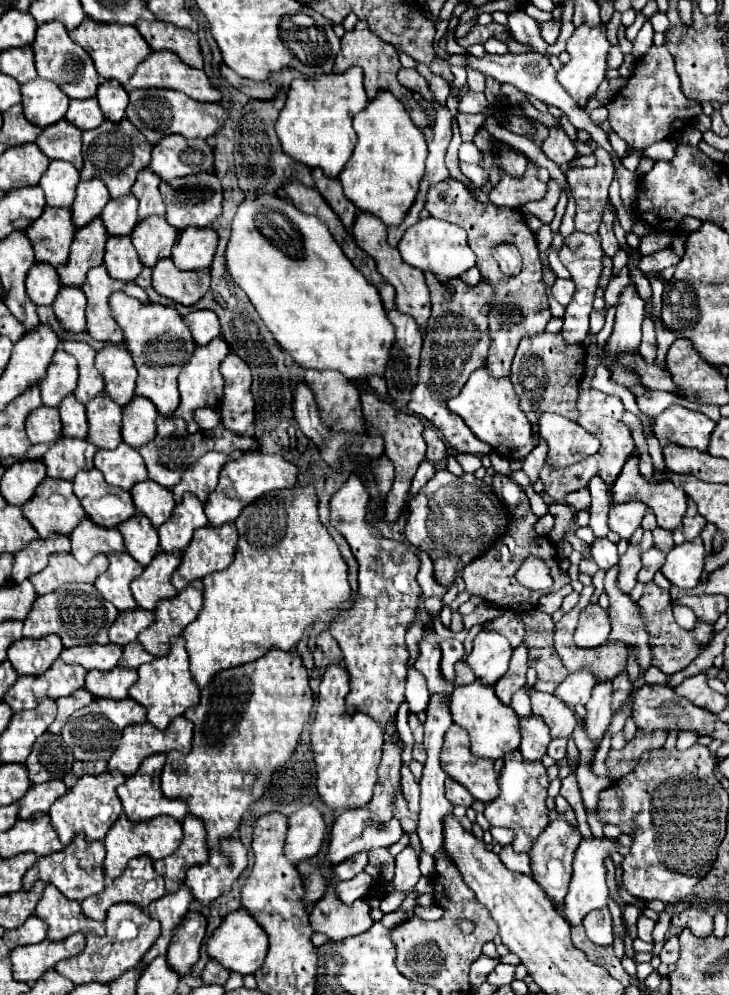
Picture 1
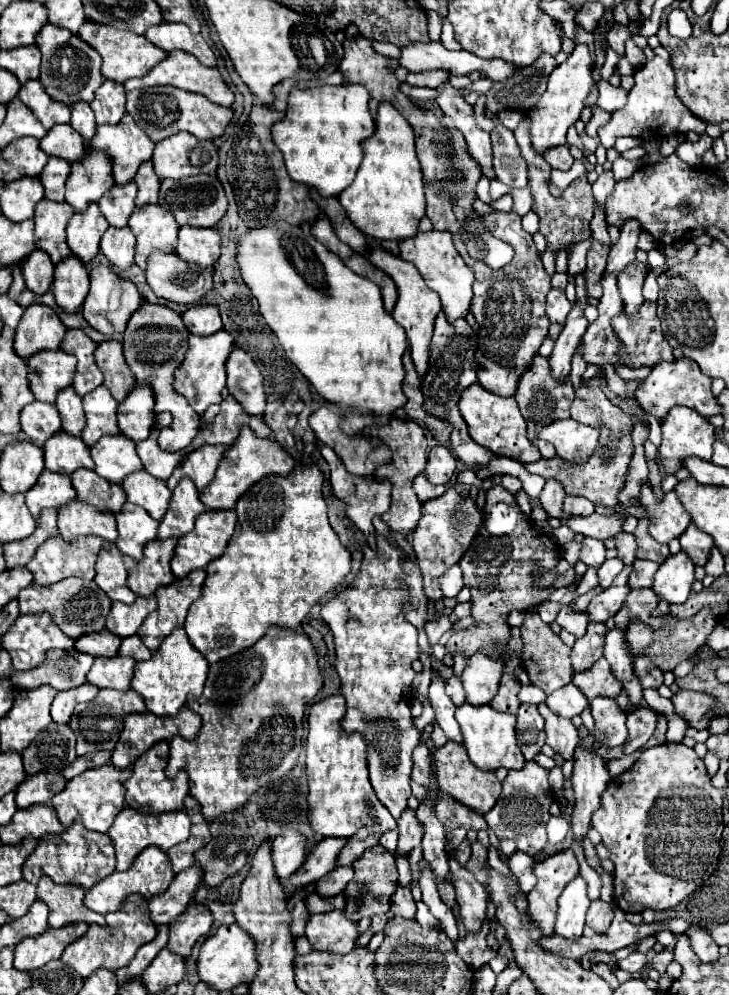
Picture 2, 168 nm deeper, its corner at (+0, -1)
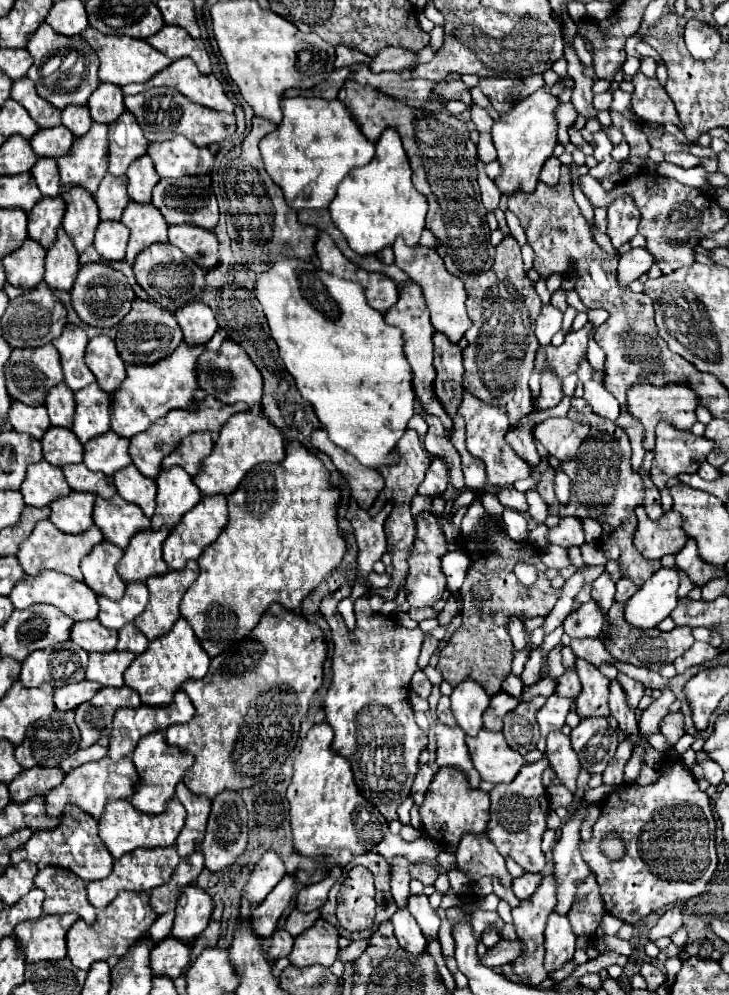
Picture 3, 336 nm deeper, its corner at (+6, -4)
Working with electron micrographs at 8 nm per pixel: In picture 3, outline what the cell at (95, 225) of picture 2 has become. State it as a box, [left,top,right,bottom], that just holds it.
[61,186,99,252]

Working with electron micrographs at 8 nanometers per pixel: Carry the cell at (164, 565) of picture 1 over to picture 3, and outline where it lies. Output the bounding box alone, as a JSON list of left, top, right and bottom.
[117,526,169,582]

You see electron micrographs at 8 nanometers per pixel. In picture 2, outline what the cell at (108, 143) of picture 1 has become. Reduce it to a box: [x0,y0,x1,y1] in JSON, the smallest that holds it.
[89,115,155,185]

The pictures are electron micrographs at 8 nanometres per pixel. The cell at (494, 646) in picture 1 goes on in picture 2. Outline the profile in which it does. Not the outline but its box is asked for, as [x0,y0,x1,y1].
[463,651,505,705]

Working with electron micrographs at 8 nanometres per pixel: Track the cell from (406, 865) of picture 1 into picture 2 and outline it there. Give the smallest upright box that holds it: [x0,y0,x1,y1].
[391,887,415,919]

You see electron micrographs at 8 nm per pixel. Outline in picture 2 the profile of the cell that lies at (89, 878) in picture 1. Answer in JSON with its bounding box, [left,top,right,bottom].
[33,823,115,889]

